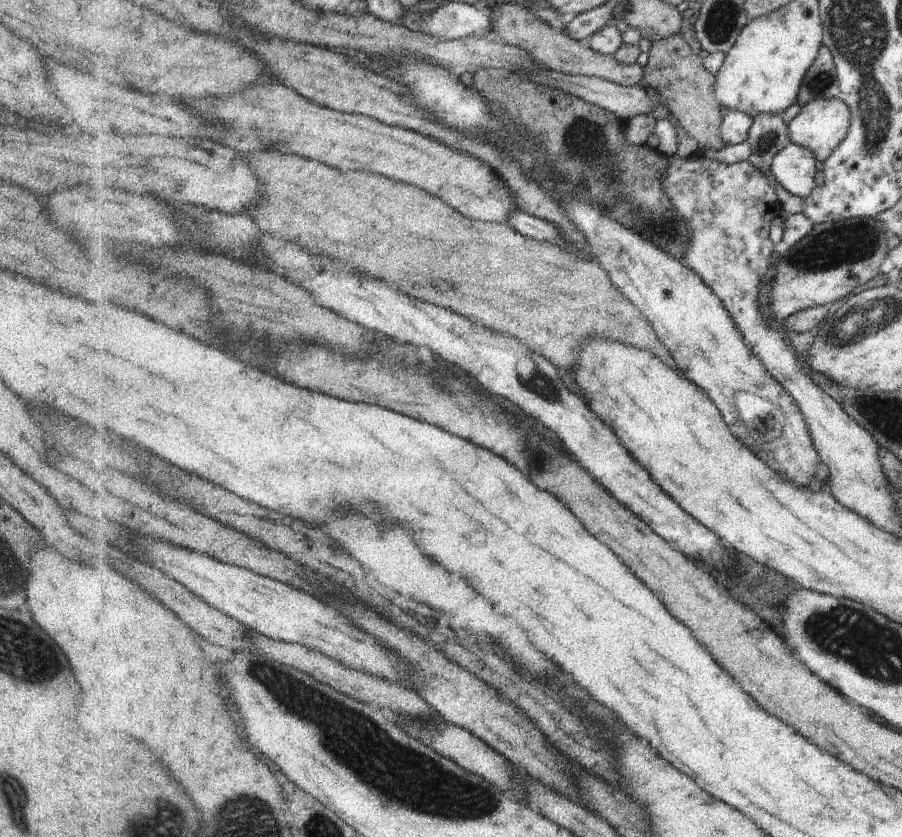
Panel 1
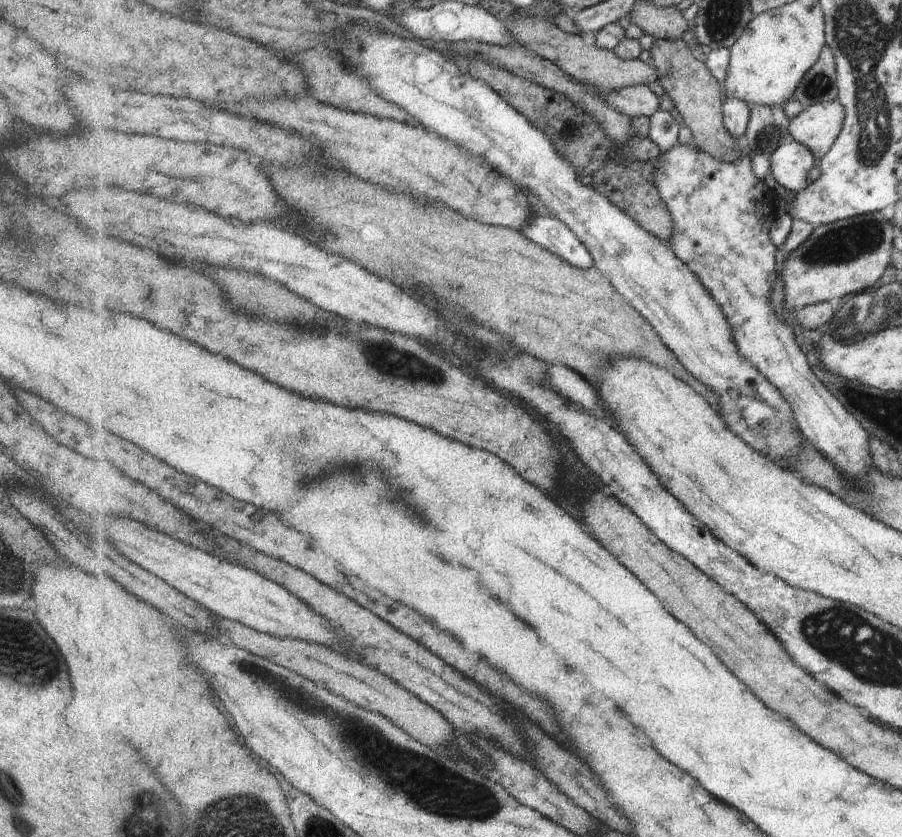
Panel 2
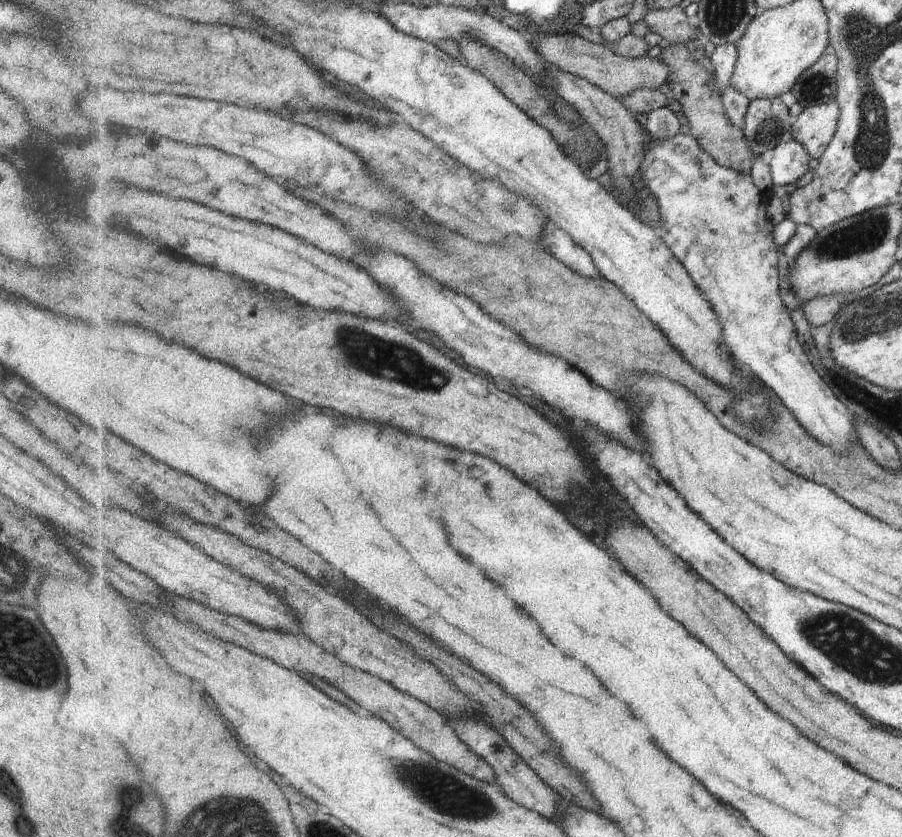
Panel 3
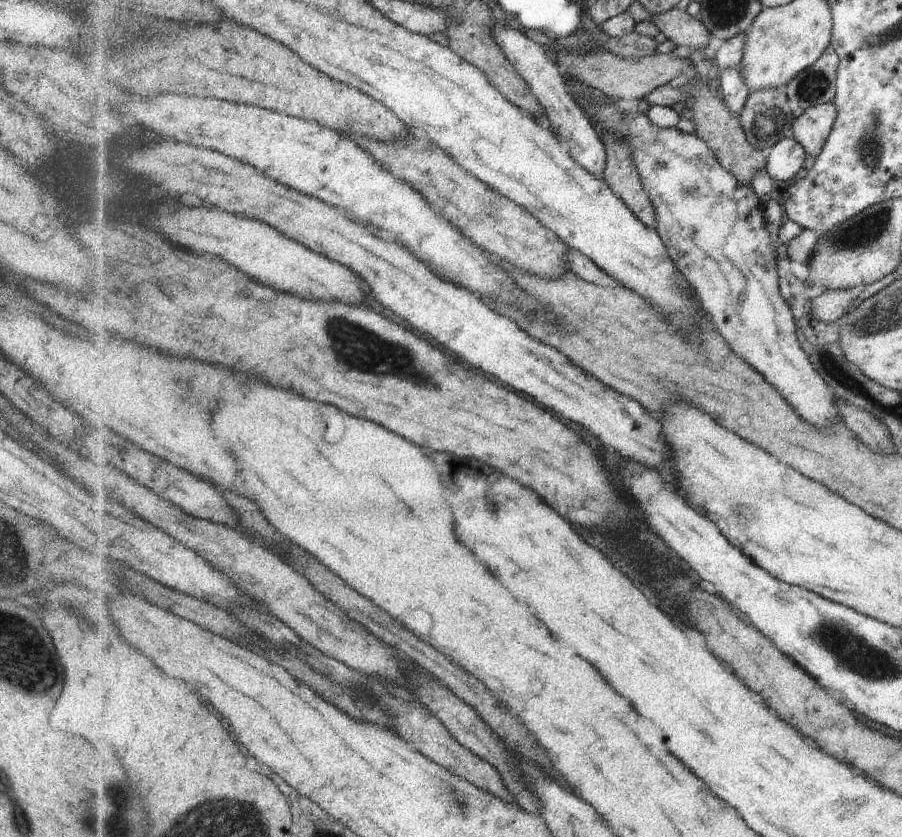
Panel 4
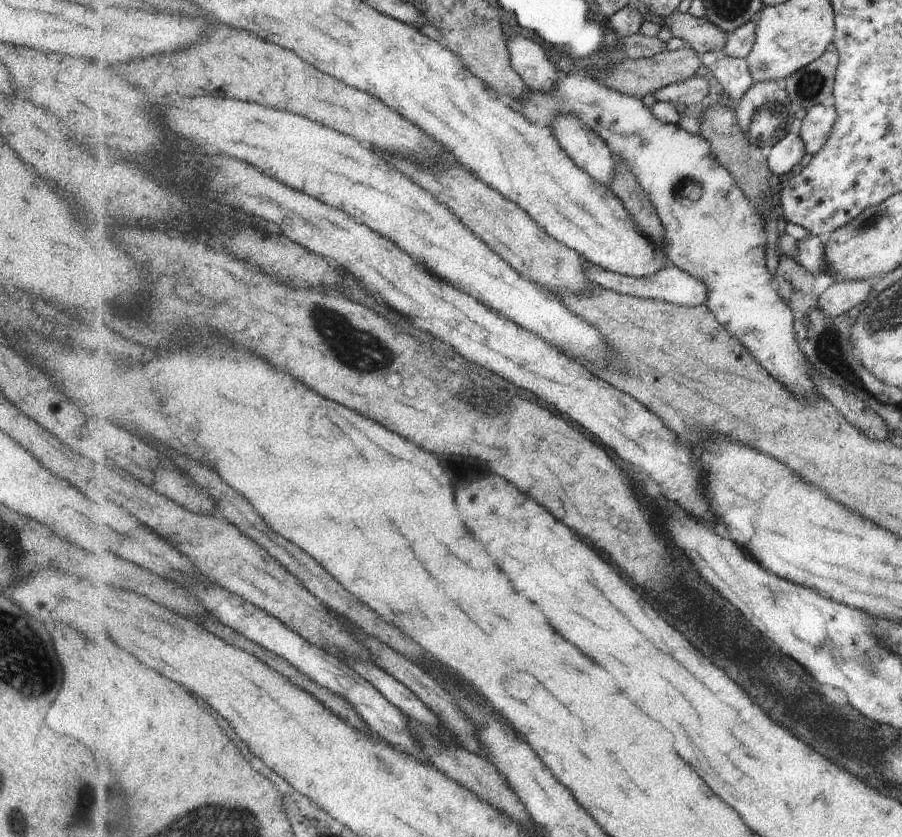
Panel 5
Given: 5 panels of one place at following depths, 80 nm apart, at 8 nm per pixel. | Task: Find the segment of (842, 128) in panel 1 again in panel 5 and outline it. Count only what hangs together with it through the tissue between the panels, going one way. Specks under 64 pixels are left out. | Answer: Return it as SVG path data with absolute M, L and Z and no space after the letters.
M833 103L817 105L807 111L796 130L803 139L808 153L815 156L823 150L837 120L838 111Z

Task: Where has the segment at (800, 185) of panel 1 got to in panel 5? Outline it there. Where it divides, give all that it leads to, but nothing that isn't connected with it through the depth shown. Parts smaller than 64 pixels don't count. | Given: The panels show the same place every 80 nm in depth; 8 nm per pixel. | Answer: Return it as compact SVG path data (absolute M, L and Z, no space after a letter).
M795 129L775 146L770 147L768 154L768 165L775 180L782 183L792 173L791 170L805 158L805 143Z

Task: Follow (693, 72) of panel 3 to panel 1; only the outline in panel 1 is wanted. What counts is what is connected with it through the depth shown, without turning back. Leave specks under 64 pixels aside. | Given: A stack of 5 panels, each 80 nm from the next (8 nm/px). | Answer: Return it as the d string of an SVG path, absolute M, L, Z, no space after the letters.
M680 33L652 43L648 55L643 83L660 95L660 102L669 108L671 116L697 142L700 150L721 150L727 145L721 134L725 112L715 94L716 76L706 69L704 59L693 52Z

